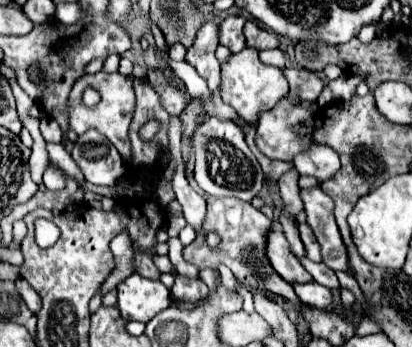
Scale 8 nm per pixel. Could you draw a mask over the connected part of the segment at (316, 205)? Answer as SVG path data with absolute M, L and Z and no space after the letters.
M320 185L312 189L302 189L300 197L304 201L308 225L312 227L322 247L322 261L334 271L348 271L346 245L334 221L334 201L322 193Z

